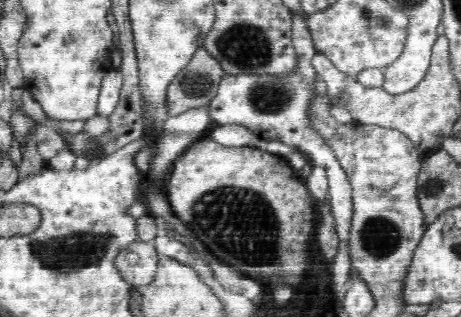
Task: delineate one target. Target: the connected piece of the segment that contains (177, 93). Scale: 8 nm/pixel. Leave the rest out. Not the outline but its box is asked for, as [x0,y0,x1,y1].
[166,46,224,117]

